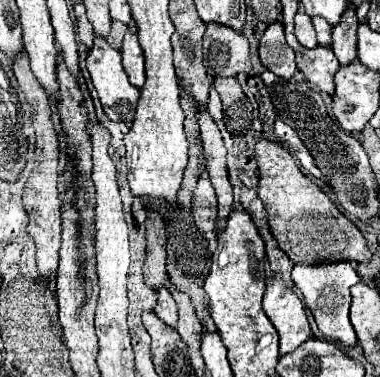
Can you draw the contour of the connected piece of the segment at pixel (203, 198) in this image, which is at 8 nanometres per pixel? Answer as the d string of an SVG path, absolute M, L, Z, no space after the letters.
M201 176L195 190L193 190L193 202L191 202L191 212L195 212L195 218L209 218L211 216L211 206L217 206L217 196L215 190L209 182L207 176Z

